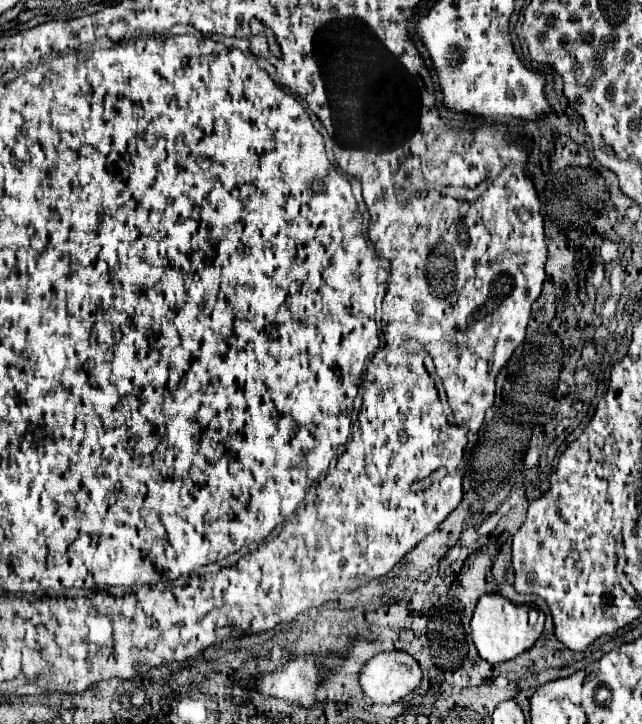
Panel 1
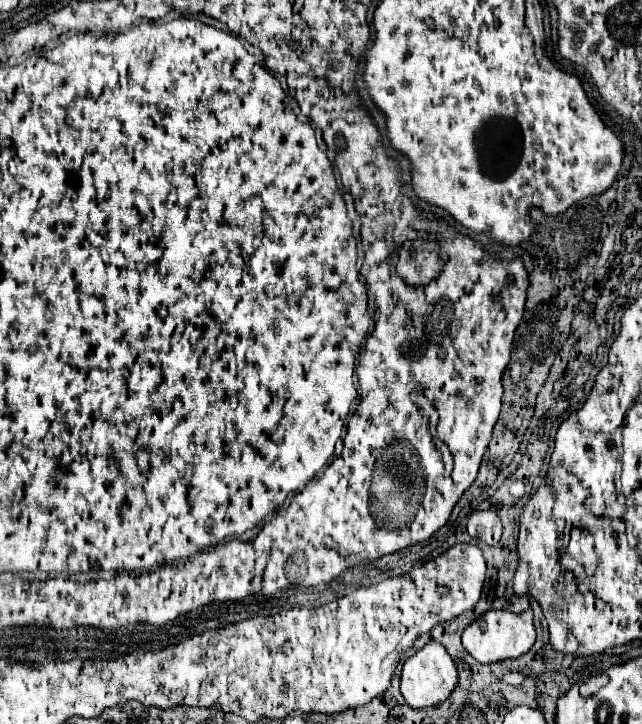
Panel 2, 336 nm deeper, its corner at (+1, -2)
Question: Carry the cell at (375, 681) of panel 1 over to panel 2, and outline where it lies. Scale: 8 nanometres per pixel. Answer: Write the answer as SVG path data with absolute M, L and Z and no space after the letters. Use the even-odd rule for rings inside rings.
M439 642L425 644L419 652L405 660L401 670L401 694L411 708L431 708L443 704L449 698L449 694L457 688L457 684L459 684L457 664L449 656L445 646Z

